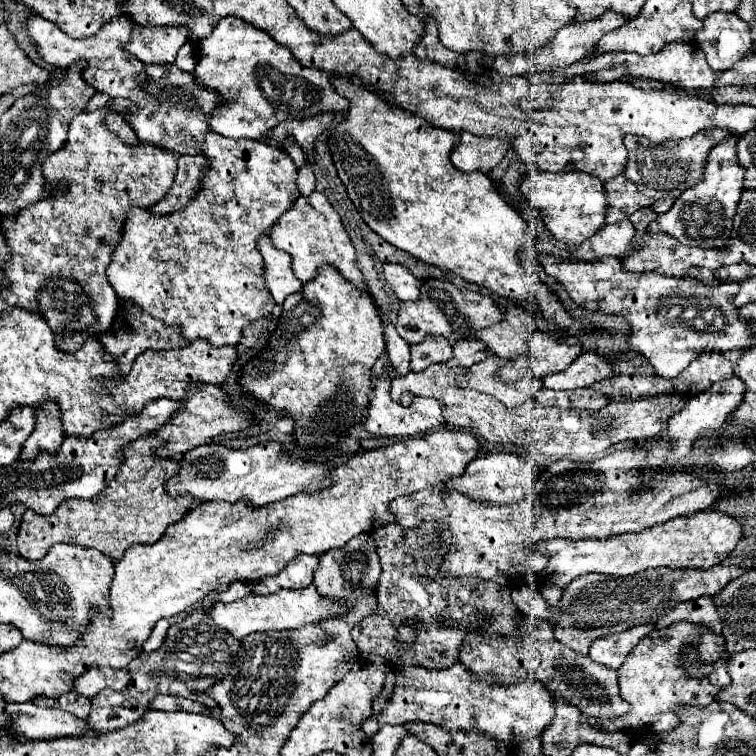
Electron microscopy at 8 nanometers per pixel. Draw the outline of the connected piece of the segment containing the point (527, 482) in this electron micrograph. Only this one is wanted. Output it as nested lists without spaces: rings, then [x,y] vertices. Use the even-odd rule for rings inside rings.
[[[490,453],[490,457],[478,457],[474,459],[464,475],[450,479],[450,483],[446,483],[446,489],[456,489],[472,499],[478,501],[490,501],[494,505],[506,505],[506,503],[518,503],[518,499],[522,499],[526,495],[526,491],[534,485],[534,481],[538,479],[538,463],[532,459],[526,459],[522,455],[516,453]]]

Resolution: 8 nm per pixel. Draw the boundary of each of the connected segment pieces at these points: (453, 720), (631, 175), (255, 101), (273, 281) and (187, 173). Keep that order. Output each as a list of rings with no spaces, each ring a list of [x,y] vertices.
[[[462,663],[450,669],[418,669],[406,667],[396,671],[396,687],[384,711],[372,715],[362,723],[366,735],[374,735],[382,725],[400,725],[408,721],[422,721],[444,727],[446,731],[478,731],[496,741],[510,745],[540,737],[554,719],[554,697],[538,681],[524,681],[506,687],[492,687],[478,681]]]
[[[726,127],[706,129],[688,139],[674,139],[674,141],[664,141],[664,143],[650,143],[646,137],[626,135],[624,137],[624,147],[628,149],[626,179],[632,181],[642,195],[646,195],[654,201],[676,199],[682,191],[692,189],[694,183],[698,183],[702,179],[710,149],[730,135],[732,133]]]
[[[224,17],[212,33],[200,41],[198,63],[194,69],[196,85],[218,95],[218,107],[210,115],[210,127],[224,137],[258,141],[266,129],[272,129],[290,117],[346,111],[348,101],[336,93],[330,79],[332,75],[326,71],[298,65],[290,49],[274,43],[268,33],[246,25],[238,17]]]
[[[266,235],[262,241],[258,241],[258,247],[260,247],[260,253],[266,263],[266,269],[264,269],[266,287],[270,289],[274,301],[278,305],[282,305],[288,295],[298,293],[302,289],[302,283],[294,277],[294,271],[290,265],[290,255],[278,251],[272,245],[270,235]]]
[[[202,153],[182,155],[178,159],[178,175],[174,179],[170,193],[166,195],[166,201],[160,201],[158,205],[154,205],[152,213],[162,217],[168,213],[182,211],[186,205],[190,205],[190,201],[202,187],[202,171],[206,171],[208,167],[210,167],[210,161]]]

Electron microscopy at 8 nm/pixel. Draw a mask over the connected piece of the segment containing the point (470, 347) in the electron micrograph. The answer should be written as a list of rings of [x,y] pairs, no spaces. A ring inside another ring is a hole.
[[[480,339],[458,341],[454,343],[454,357],[448,361],[448,365],[450,367],[472,367],[474,363],[480,363],[482,359],[486,359],[488,355],[490,351]]]

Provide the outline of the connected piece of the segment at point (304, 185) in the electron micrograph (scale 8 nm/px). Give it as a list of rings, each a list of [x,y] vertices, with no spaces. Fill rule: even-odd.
[[[306,163],[306,167],[298,169],[298,189],[300,189],[300,195],[310,195],[314,191],[314,183],[316,183],[316,177],[312,173],[312,167]]]

